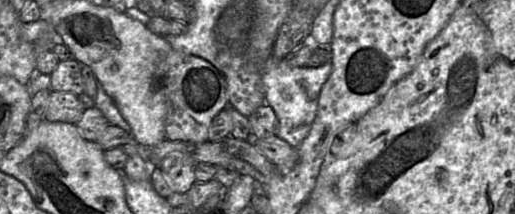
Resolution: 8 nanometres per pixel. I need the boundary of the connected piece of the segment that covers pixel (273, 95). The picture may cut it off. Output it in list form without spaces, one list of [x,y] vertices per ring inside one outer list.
[[[271,56],[264,64],[265,103],[272,107],[279,121],[277,136],[292,147],[298,148],[308,135],[317,114],[321,89],[331,72],[330,61],[319,67],[293,67]]]

